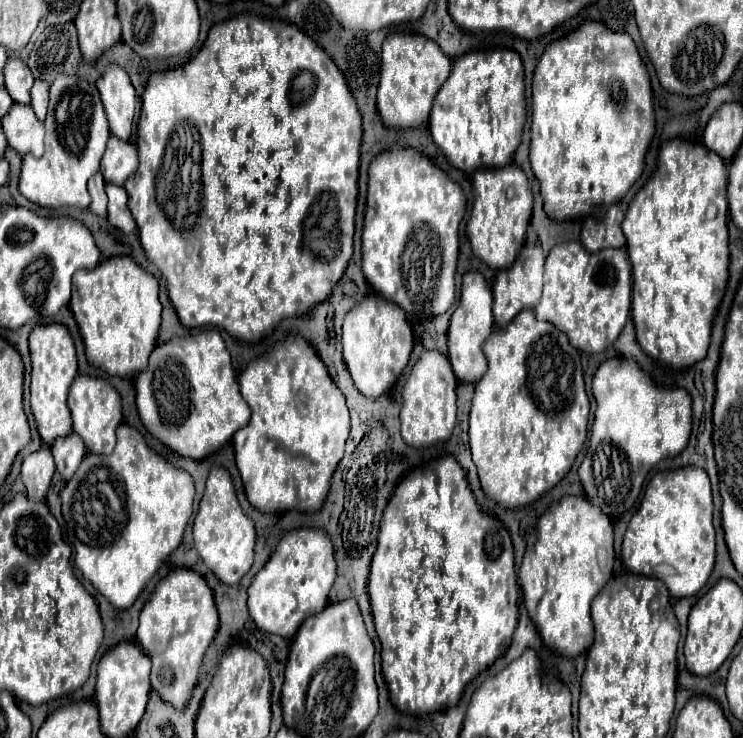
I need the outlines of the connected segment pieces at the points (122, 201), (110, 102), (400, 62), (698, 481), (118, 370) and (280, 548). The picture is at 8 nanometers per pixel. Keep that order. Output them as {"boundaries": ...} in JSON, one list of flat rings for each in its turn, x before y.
{"boundaries":[[[107,182,105,184,105,192,109,196,109,206,107,206,107,212,109,212,107,218,109,218,109,222,115,228,123,230,125,234,133,232,137,224,135,224,135,218,131,216,129,208,127,208,127,192,125,192,125,188]],[[109,64,95,86,101,94,111,132,121,140,129,140,135,110,135,88,129,76,117,64]],[[389,34,383,42,381,58,383,58,381,82,377,90,377,110,381,114,381,120,385,122,385,126,397,126,397,128,411,128,411,126,425,124,429,118,433,98,451,72,451,60,441,52,435,40,421,34]],[[703,468,665,470,651,478,641,506,627,526,621,556,633,574,663,580,673,598,695,596,705,586,715,564,715,530,711,482]],[[129,256,107,258,101,264,97,264,93,270,79,270,73,274,73,294,69,306,83,334,87,360,91,364,115,376,135,376,147,368,147,358,155,348,157,330,161,324,161,302,157,298,157,292,159,288,155,276,147,274]],[[321,528,289,530,277,544,269,562,257,572,249,586,249,614,263,632,293,638,311,614,319,614,329,604,329,590,335,582,333,542]]]}

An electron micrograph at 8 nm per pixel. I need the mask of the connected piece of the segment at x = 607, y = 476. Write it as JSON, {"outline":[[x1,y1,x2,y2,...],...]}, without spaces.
{"outline":[[617,356,603,362,593,376,597,402,589,448,579,478,591,504,615,518,637,500,649,470,663,458,677,456,691,434,691,396,683,388,661,388,633,358]]}

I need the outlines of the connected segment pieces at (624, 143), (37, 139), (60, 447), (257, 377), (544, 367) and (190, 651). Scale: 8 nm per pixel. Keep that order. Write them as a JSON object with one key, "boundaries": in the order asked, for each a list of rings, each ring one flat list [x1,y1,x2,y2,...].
{"boundaries":[[[585,20,577,30,573,30,569,36,555,40,553,44,549,44,543,52,543,56,537,62,535,74,533,74,533,96,531,96,531,168,533,174,537,176,539,184,541,184,541,196,545,202,545,212,557,220,563,218,577,218,577,216,595,216,601,218,605,214,605,210,621,200,627,190,633,186,633,182,641,176,643,172,643,160,645,160,645,152,647,146,653,138,653,130,655,130,655,120,653,120,653,94,651,94,651,82,647,76,647,70,641,62,641,56,637,52,637,46,633,44,633,38,627,32,613,32,611,28,603,26,601,22,595,20]],[[13,104,1,118,1,126,9,146,19,154,43,154,43,122,35,118,31,104]],[[71,432,67,438,55,440,55,444,51,446,51,452,53,452,53,458,55,458,57,472,65,480,69,480,75,474,75,470,79,468,83,456,87,454,83,440,75,432]],[[289,334,285,342,275,344,269,352,249,362,239,374,238,383,241,396,251,408,251,418,249,426,233,436,233,448,249,502,261,512,319,510,329,492,331,476,343,458,349,434,349,410,345,398,331,380,321,358,301,334]],[[527,308,507,326,493,328,483,344,483,354,487,358,487,372,475,384,469,412,469,446,473,462,479,472,481,488,489,498,505,508,525,506,561,482,587,438,589,398,585,394,579,350,569,344,559,328,551,326,551,322,537,320,533,310]],[[175,568,171,570,151,594,149,602,141,610,139,628,137,628,137,644,151,658,151,686,159,692,159,696,183,710,197,682,197,672,203,662,203,654,211,644,219,626,217,608,213,600,213,592,203,576,199,576,191,568]]]}

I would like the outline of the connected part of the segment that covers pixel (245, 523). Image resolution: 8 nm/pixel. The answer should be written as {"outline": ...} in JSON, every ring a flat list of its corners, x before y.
{"outline":[[217,466,211,468,207,478,207,488,195,516,193,524,193,538,199,556,203,558,205,566,223,582,223,584,237,584,253,564,253,548,255,548,255,526,253,520,247,518,241,510,237,500,231,476,225,468]]}

